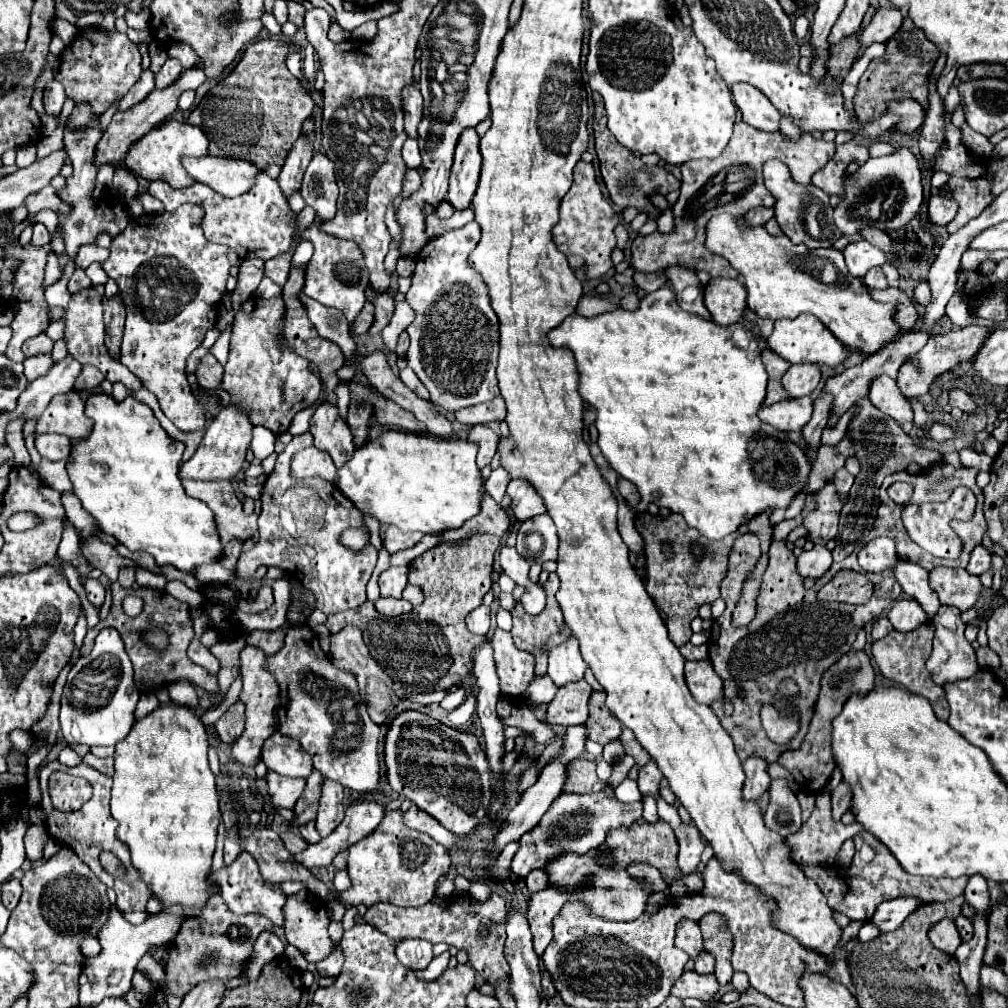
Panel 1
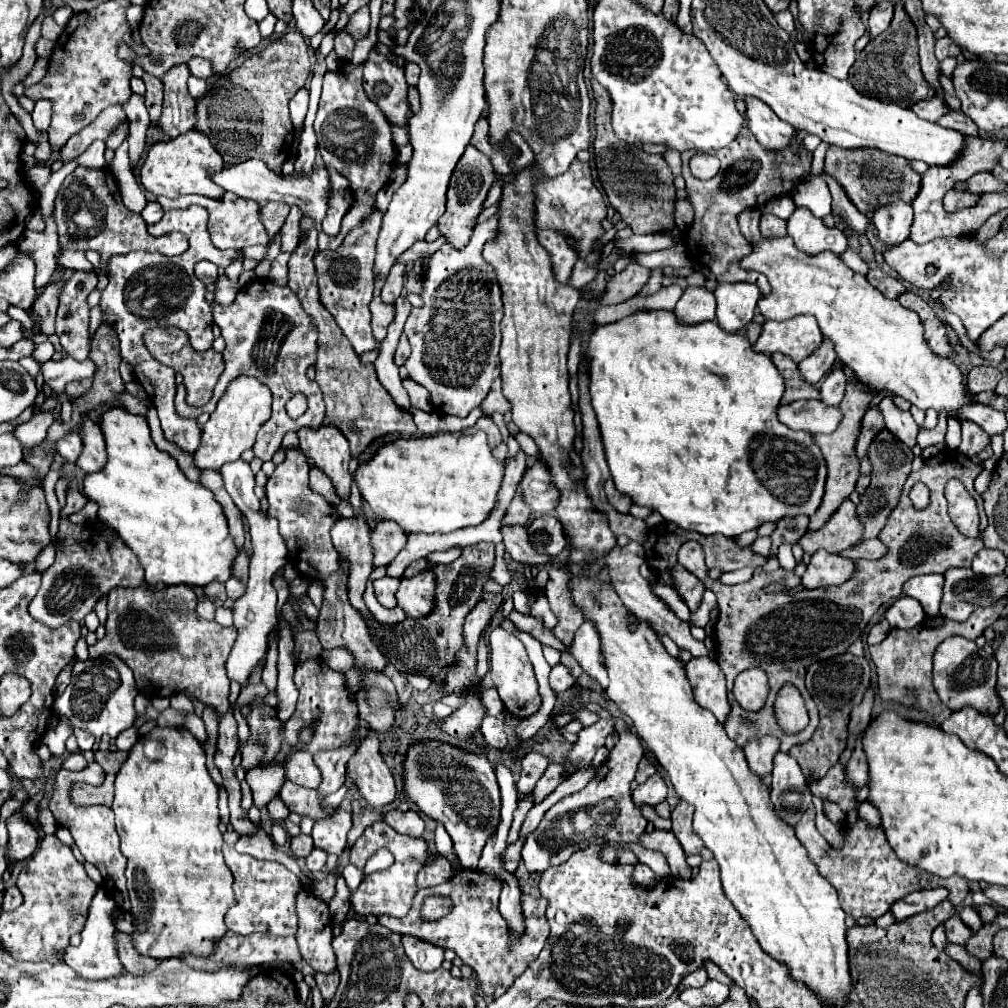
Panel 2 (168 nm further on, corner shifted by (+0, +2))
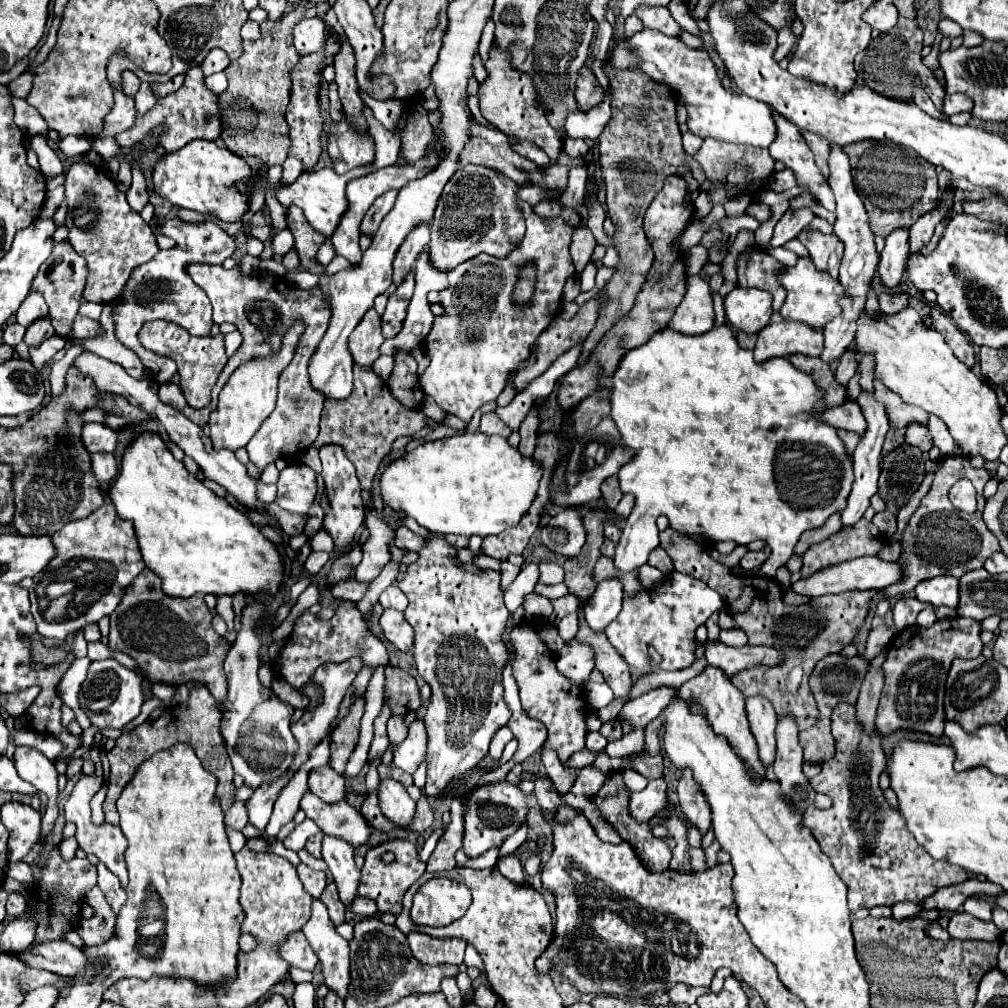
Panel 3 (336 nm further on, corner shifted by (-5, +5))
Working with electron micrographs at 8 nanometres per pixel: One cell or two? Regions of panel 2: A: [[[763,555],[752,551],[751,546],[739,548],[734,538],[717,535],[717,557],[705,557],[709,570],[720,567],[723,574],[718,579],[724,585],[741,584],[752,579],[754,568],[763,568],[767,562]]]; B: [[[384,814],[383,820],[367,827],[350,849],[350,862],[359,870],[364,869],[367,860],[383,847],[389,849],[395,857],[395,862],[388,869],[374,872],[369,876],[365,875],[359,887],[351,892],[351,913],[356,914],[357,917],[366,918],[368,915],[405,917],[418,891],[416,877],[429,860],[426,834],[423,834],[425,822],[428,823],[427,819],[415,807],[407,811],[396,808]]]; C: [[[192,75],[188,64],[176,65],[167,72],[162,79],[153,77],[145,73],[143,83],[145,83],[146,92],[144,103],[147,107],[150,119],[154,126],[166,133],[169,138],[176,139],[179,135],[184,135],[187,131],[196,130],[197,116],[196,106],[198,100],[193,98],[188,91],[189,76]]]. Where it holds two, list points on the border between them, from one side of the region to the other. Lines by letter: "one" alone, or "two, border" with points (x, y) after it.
A: two, border (753, 568), (745, 566), (724, 572)
B: two, border (382, 821), (403, 834), (424, 837)
C: two, border (162, 79), (163, 97), (161, 111), (154, 124)

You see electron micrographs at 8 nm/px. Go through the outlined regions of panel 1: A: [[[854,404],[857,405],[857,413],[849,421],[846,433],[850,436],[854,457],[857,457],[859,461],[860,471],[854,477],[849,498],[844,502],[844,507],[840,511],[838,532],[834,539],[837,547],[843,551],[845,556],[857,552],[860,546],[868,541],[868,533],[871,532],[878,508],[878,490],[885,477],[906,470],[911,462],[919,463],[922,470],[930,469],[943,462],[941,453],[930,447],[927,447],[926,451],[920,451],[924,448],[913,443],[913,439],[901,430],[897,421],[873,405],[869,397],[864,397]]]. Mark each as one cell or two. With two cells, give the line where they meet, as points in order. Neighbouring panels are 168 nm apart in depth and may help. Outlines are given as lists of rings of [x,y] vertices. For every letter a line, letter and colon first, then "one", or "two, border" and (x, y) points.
A: one

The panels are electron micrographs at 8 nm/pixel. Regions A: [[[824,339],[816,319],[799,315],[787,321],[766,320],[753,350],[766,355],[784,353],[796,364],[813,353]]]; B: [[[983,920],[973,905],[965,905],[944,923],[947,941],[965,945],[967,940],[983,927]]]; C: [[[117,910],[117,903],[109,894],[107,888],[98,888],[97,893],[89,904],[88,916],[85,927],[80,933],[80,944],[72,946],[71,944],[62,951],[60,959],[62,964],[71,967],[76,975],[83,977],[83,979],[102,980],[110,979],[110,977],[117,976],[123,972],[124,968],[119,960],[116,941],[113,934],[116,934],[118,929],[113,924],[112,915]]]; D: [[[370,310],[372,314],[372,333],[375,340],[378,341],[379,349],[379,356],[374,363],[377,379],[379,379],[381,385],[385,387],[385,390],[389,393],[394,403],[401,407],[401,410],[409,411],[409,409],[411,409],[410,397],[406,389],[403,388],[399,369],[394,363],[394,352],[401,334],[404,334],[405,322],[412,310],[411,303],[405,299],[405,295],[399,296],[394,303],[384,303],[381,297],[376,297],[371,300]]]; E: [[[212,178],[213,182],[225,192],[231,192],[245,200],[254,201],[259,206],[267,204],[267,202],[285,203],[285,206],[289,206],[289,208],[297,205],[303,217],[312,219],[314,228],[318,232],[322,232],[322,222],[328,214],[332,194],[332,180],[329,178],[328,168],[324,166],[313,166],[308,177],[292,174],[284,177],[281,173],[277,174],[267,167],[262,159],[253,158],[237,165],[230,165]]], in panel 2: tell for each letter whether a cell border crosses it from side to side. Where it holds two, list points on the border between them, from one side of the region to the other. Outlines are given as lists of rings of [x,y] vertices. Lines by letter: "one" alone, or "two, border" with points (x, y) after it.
A: one
B: two, border (957, 912), (958, 916), (974, 931)
C: one
D: two, border (395, 302), (394, 317), (388, 324), (386, 335), (379, 344)
E: one

